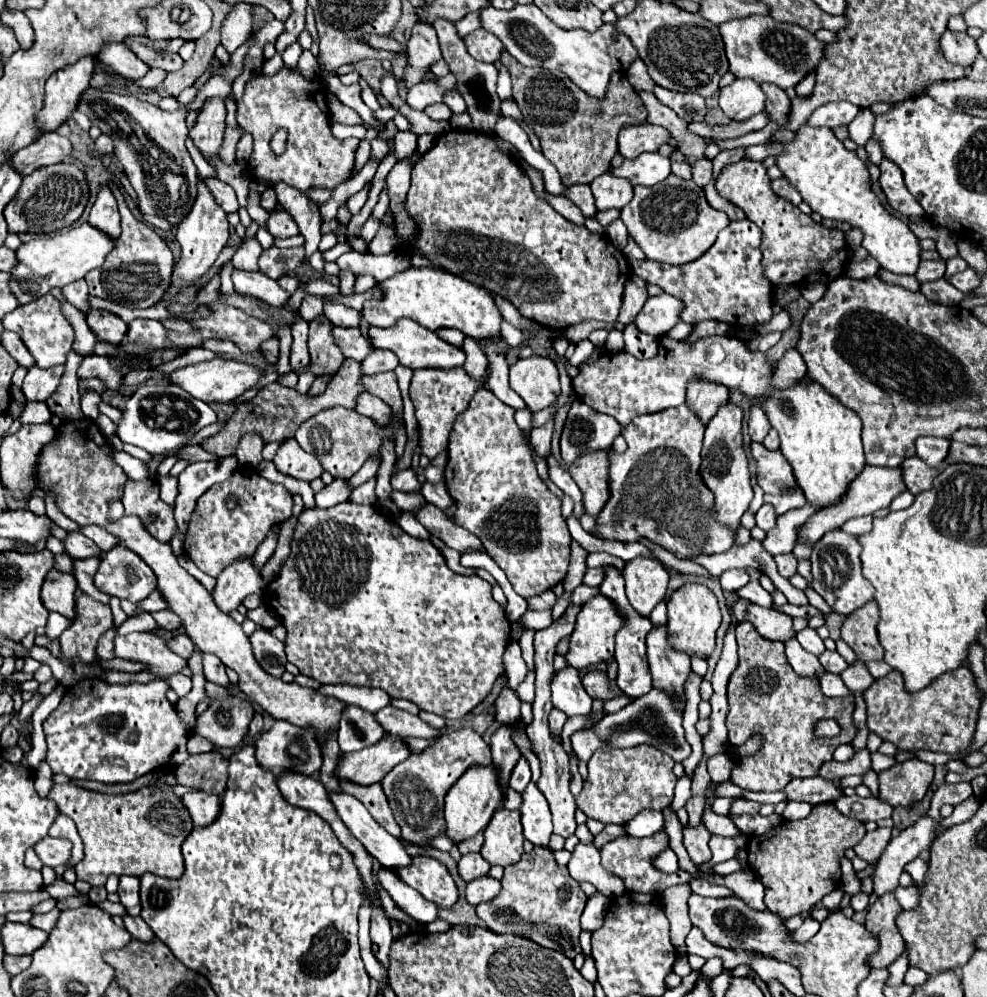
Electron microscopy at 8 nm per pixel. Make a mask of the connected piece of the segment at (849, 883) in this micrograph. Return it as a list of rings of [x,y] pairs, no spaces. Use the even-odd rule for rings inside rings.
[[[843,857],[840,865],[842,871],[842,890],[845,890],[850,895],[859,893],[861,890],[861,880],[856,877],[851,861]]]

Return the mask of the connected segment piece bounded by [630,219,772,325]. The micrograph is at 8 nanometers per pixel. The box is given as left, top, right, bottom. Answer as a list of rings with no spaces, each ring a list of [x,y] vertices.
[[[748,219],[744,221],[732,221],[716,239],[716,243],[708,249],[708,253],[704,253],[700,259],[688,263],[688,265],[668,265],[668,263],[658,263],[658,261],[650,261],[650,259],[632,259],[630,267],[632,273],[642,277],[646,283],[658,285],[662,287],[666,293],[682,299],[686,303],[684,311],[682,311],[682,321],[686,323],[700,323],[704,319],[716,319],[716,321],[732,321],[732,317],[740,323],[740,325],[758,325],[770,319],[772,315],[772,283],[768,279],[764,279],[764,271],[760,265],[762,253],[760,253],[760,239],[762,239],[762,231]]]

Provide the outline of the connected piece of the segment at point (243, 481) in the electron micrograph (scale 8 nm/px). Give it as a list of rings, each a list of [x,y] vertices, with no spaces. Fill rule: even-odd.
[[[238,469],[230,479],[206,491],[188,523],[184,551],[208,575],[218,577],[238,555],[250,555],[264,541],[272,525],[292,515],[292,495],[282,485],[264,479],[258,471]]]

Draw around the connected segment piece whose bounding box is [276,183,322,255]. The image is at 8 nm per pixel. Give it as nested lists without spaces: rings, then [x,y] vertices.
[[[278,183],[276,185],[276,195],[278,195],[278,203],[284,211],[288,211],[292,215],[292,219],[296,219],[296,225],[300,227],[300,233],[304,235],[306,243],[304,249],[312,255],[318,251],[320,245],[320,213],[318,213],[318,203],[314,203],[312,199],[308,199],[304,193]]]

